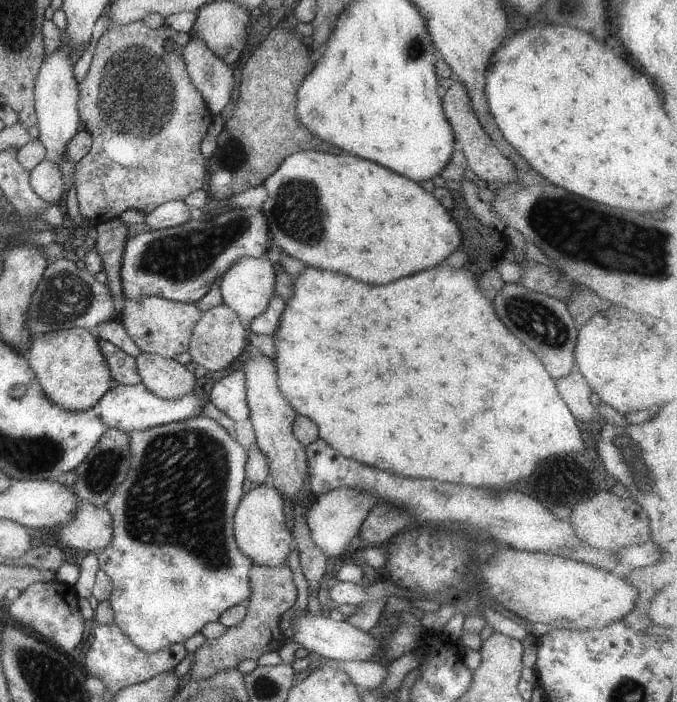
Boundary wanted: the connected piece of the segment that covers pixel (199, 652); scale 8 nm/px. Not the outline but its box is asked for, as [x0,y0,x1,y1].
[189,562,297,682]

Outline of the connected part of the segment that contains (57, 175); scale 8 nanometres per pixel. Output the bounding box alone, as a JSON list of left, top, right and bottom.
[29,158,67,205]

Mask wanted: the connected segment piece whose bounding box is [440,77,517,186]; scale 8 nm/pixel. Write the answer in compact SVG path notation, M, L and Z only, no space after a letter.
M453 78L453 83L445 94L441 97L441 106L443 114L447 119L448 126L451 128L454 136L455 149L461 151L461 154L465 157L468 167L481 179L489 183L490 186L500 185L508 182L513 182L517 172L513 168L513 164L493 146L493 142L489 135L483 130L483 127L479 124L476 115L471 108L471 102L467 94L465 85Z

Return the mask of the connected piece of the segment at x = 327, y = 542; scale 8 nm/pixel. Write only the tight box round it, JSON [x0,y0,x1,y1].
[305,488,378,558]

